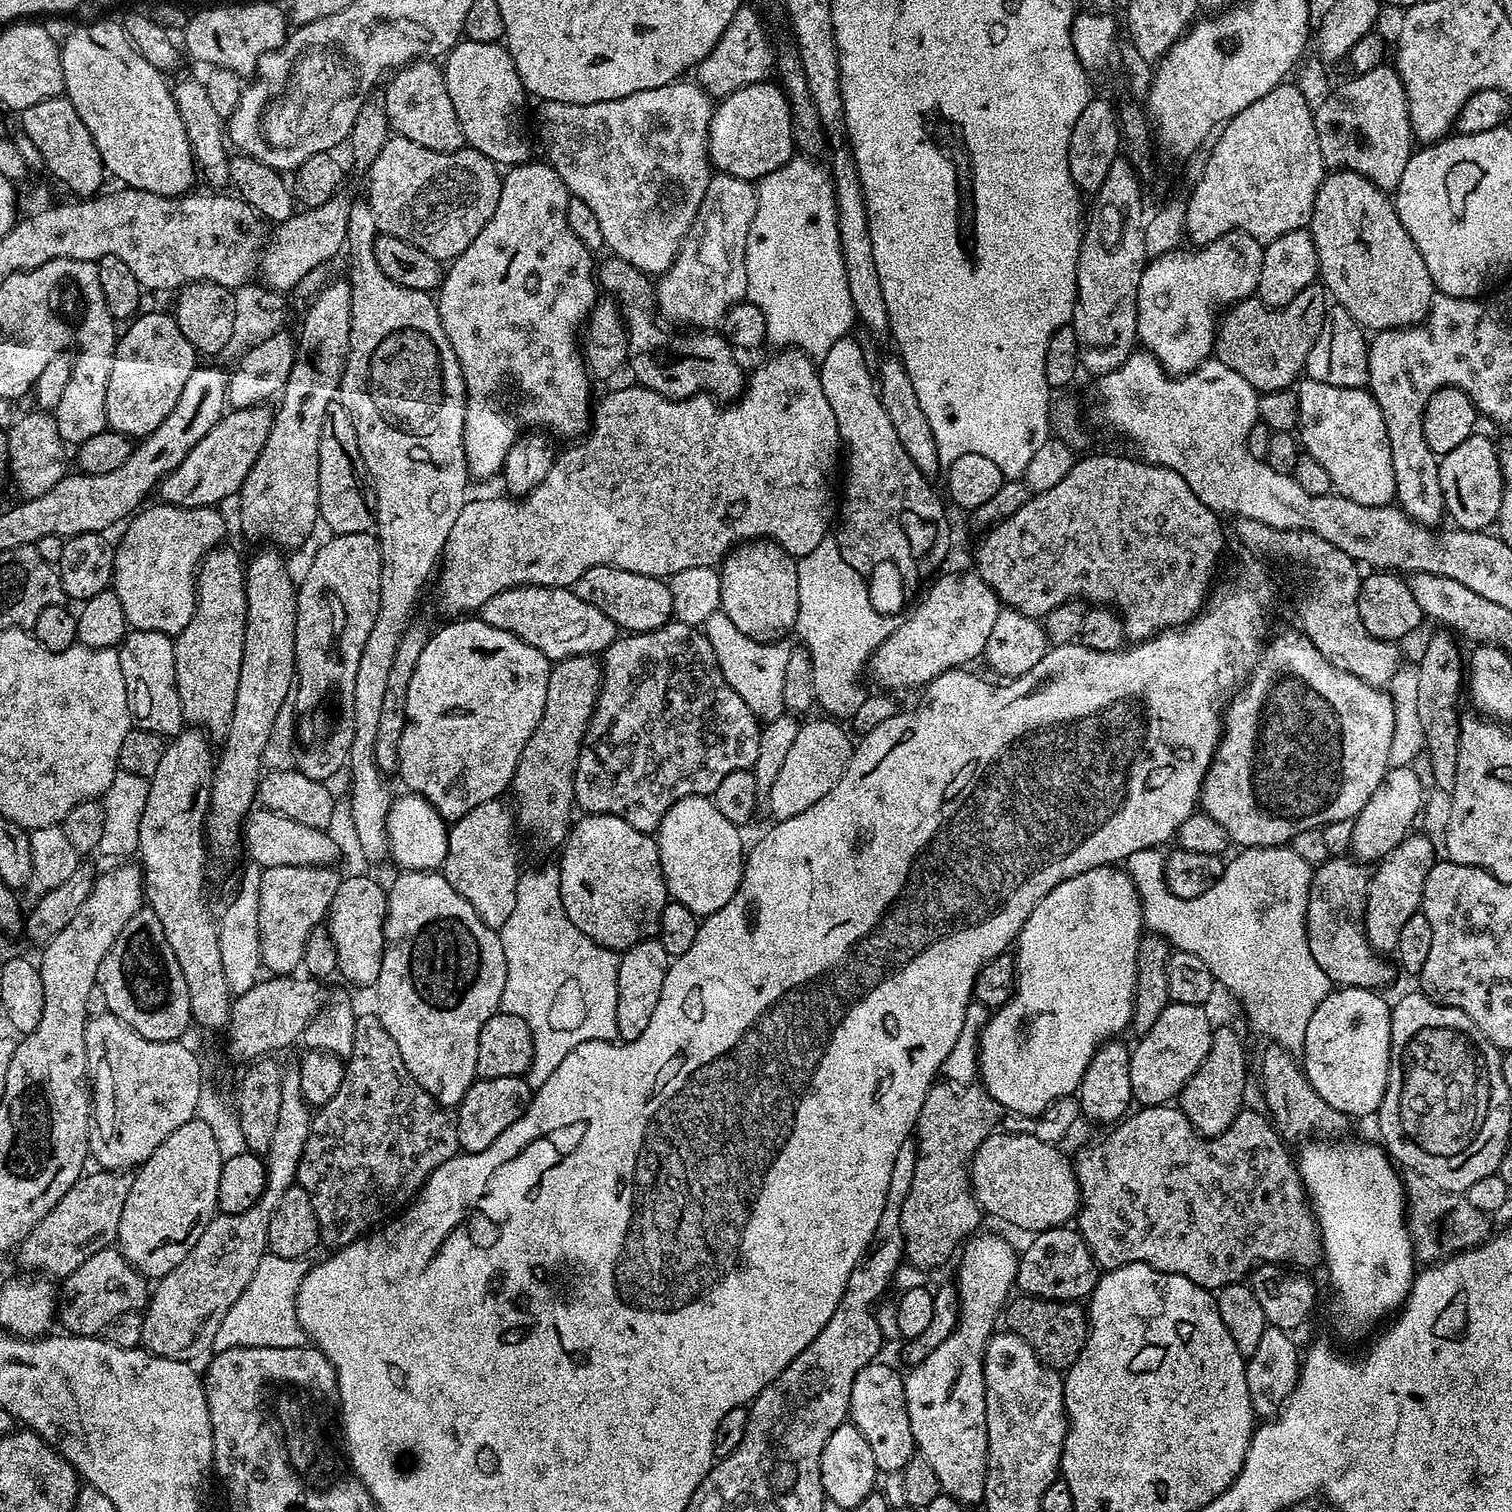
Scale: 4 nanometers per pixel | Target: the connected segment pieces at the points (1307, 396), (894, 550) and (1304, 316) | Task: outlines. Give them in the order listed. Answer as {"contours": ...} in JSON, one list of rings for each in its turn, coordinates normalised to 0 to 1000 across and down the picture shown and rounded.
{"contours":[[[[862,250],[858,254],[860,280],[858,290],[862,298],[868,302],[880,313],[883,327],[901,335],[914,335],[923,331],[922,306],[914,271],[907,259],[886,257]]],[[[559,224],[552,226],[552,229],[549,229],[549,231],[546,231],[546,234],[542,236],[541,238],[541,245],[542,247],[542,252],[544,253],[544,261],[546,261],[546,266],[549,266],[550,270],[557,271],[554,275],[556,278],[556,290],[560,294],[560,302],[561,299],[561,326],[558,328],[558,350],[554,352],[554,356],[556,365],[559,368],[560,372],[573,383],[575,398],[577,399],[577,402],[582,405],[583,407],[592,408],[593,407],[593,405],[597,404],[598,399],[605,393],[606,388],[607,388],[613,381],[617,380],[616,382],[618,382],[620,379],[622,378],[622,376],[621,377],[622,372],[626,369],[627,364],[630,362],[630,349],[627,347],[626,340],[624,339],[625,331],[623,330],[623,328],[623,331],[622,331],[621,327],[616,323],[617,318],[608,312],[607,309],[602,304],[602,301],[599,300],[597,293],[595,292],[593,285],[591,284],[591,280],[589,278],[589,274],[586,272],[584,270],[583,265],[582,265],[582,261],[580,255],[578,253],[577,247],[577,249],[574,247],[574,241],[571,239],[571,233],[569,231],[568,226],[563,224],[564,224]]],[[[870,187],[862,190],[847,204],[839,204],[832,197],[817,199],[806,212],[804,237],[820,247],[833,261],[854,257],[863,245],[864,235],[872,224],[879,202],[876,191]]]]}

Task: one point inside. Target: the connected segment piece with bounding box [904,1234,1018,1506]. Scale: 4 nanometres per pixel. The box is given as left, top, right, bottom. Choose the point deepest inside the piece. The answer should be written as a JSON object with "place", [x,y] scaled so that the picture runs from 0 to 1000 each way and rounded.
{"place":[625,923]}

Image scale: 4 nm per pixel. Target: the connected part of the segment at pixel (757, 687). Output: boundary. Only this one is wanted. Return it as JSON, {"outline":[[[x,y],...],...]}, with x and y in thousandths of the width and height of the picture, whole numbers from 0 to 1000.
{"outline":[[[477,403],[470,406],[464,414],[468,421],[470,427],[472,427],[472,433],[476,438],[480,451],[496,467],[496,470],[503,478],[507,478],[519,473],[519,452],[520,451],[520,438],[521,431],[516,429],[513,425],[503,425],[499,421],[495,421]]]}

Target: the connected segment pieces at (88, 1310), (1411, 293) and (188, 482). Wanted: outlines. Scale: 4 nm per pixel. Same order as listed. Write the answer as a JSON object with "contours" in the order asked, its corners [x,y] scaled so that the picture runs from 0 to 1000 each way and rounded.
{"contours":[[[[74,824],[62,829],[42,847],[42,853],[38,854],[38,873],[42,875],[42,880],[49,884],[65,884],[78,869],[95,866],[99,859],[99,847]]],[[[879,113],[870,129],[866,153],[868,159],[870,161],[872,183],[875,190],[880,194],[880,198],[889,203],[900,217],[933,217],[944,212],[948,198],[946,179],[943,179],[940,168],[938,168],[930,149],[927,149],[919,128],[915,127],[909,120],[897,114]]],[[[176,269],[160,270],[146,275],[142,284],[139,284],[139,287],[123,300],[120,306],[106,318],[105,330],[117,336],[137,336],[145,334],[145,331],[150,328],[155,329],[180,284],[181,272]]]]}

